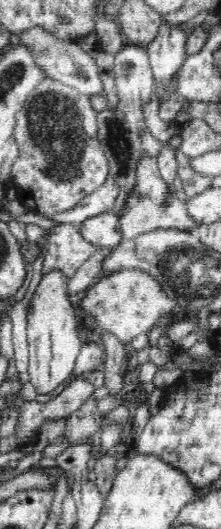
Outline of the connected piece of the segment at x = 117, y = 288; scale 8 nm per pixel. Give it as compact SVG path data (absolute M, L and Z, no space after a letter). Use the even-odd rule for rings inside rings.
M122 269L103 276L93 284L81 303L84 313L88 313L96 325L115 335L122 343L130 343L140 333L149 333L152 328L169 317L175 302L167 297L162 287L148 271Z

